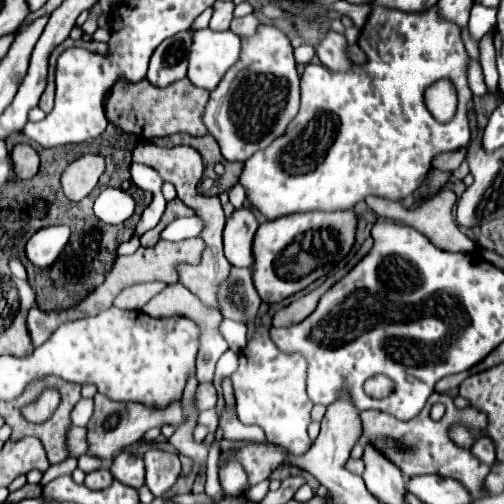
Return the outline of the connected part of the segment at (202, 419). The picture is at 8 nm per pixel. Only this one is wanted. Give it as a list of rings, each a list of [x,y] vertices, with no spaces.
[[[208,409],[208,411],[202,411],[202,413],[198,415],[198,425],[204,425],[204,427],[208,427],[208,431],[210,431],[210,433],[214,433],[214,431],[216,431],[216,427],[218,427],[216,409]]]

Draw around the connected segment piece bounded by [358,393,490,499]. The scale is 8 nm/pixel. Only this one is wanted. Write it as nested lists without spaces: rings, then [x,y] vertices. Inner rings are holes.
[[[432,393],[424,411],[412,421],[398,421],[382,411],[362,411],[360,419],[362,419],[362,435],[360,435],[358,443],[362,447],[366,447],[366,445],[376,447],[376,451],[380,451],[384,457],[388,457],[388,461],[392,461],[404,473],[406,479],[416,477],[416,475],[424,475],[424,473],[432,473],[432,475],[452,477],[452,479],[460,481],[470,491],[470,495],[474,499],[486,495],[482,491],[482,479],[490,473],[490,467],[476,461],[468,449],[454,445],[448,437],[448,427],[452,423],[458,423],[458,421],[470,425],[474,431],[484,429],[486,417],[482,413],[476,413],[476,409],[462,409],[460,411],[454,407],[454,403],[448,395]],[[436,403],[444,403],[444,407],[446,407],[446,413],[440,421],[434,421],[430,417],[430,407]]]

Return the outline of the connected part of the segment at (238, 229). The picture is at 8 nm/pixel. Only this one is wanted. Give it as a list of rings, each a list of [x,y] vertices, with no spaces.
[[[248,207],[236,209],[224,229],[224,255],[232,267],[252,269],[254,255],[252,255],[252,241],[258,229],[258,221]]]

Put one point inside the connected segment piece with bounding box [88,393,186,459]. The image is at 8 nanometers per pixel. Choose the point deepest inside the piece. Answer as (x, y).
(115, 424)

